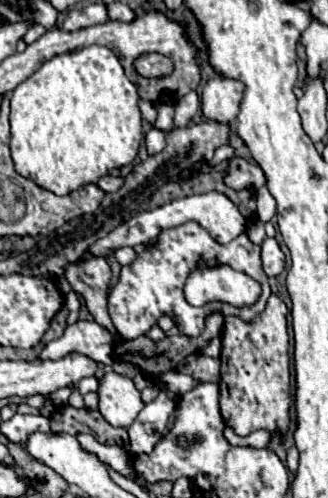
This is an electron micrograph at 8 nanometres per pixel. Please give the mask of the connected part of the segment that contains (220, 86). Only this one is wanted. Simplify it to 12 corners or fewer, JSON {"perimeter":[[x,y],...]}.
{"perimeter":[[212,77],[202,91],[202,111],[232,123],[244,95],[242,81]]}

